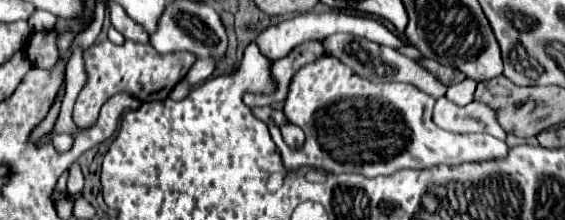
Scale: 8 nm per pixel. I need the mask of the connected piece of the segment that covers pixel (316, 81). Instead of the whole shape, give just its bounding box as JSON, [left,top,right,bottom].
[277,55,507,177]

